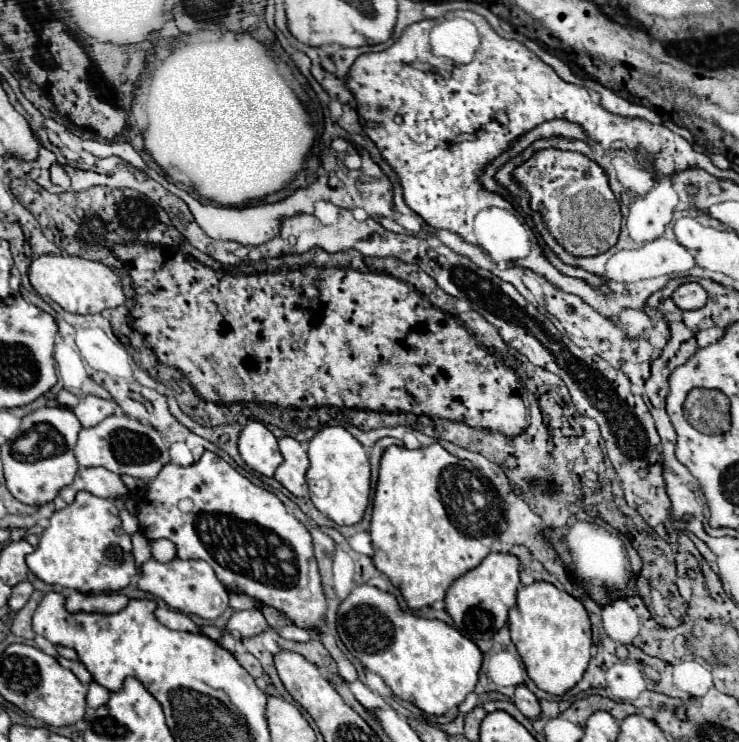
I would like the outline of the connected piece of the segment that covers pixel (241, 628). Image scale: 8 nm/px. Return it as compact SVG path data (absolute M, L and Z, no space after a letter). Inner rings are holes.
M250 609L250 611L236 611L236 613L228 619L228 623L226 623L226 627L224 627L222 631L228 631L228 633L238 631L238 635L240 635L242 639L246 639L246 637L260 635L260 633L266 631L266 629L268 629L268 623L266 623L262 611Z

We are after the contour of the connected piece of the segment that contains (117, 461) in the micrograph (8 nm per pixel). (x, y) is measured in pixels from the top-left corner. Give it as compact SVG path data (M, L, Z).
M126 415L106 417L92 429L82 429L76 445L76 459L82 467L104 467L118 475L130 475L136 479L154 479L164 465L170 463L168 447L160 433L142 421L134 421Z

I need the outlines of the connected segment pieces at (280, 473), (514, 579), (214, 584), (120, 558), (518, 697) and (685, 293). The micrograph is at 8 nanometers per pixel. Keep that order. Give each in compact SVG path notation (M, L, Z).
M282 437L278 439L278 447L280 447L284 461L276 469L274 479L280 481L292 495L306 497L308 485L304 481L304 473L308 469L308 457L306 457L304 445L292 437Z
M490 553L478 567L458 577L446 591L444 603L456 629L472 641L488 641L508 621L508 611L516 605L516 591L520 585L520 561L512 555Z
M150 557L140 569L140 579L138 579L136 587L144 593L150 593L150 595L162 599L168 607L172 607L180 613L196 615L196 617L208 619L208 621L220 617L228 609L226 587L218 581L214 569L202 559L182 561L182 559L176 557L168 563L160 563L154 557Z
M80 491L72 505L60 511L54 511L54 515L50 517L50 527L44 529L36 551L26 557L26 565L44 583L76 589L80 593L118 593L120 589L136 581L136 563L132 555L130 535L122 529L116 503L94 497L88 491Z
M518 685L516 693L512 697L514 705L520 709L522 715L526 715L528 719L536 719L540 717L540 707L538 707L538 699L534 697L534 693L526 687L526 685Z
M684 283L672 293L672 301L676 303L676 307L684 311L700 309L706 303L706 297L706 291L698 283Z

